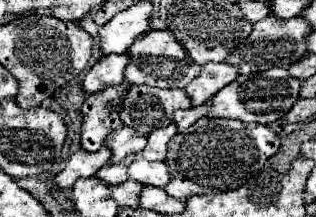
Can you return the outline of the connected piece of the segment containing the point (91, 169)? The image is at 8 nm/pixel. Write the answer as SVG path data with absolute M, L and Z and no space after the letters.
M100 148L98 152L88 152L88 150L78 150L72 154L72 158L68 160L66 168L54 178L54 184L60 188L72 188L72 184L78 178L88 178L94 176L104 164L108 164L112 152L108 152L108 148Z

